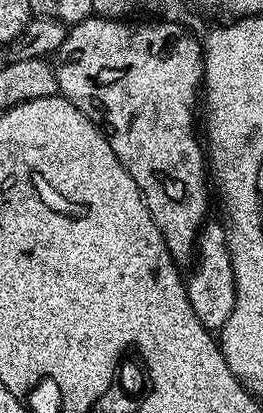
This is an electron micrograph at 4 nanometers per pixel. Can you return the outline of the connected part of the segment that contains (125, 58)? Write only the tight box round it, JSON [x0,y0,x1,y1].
[54,17,210,265]

